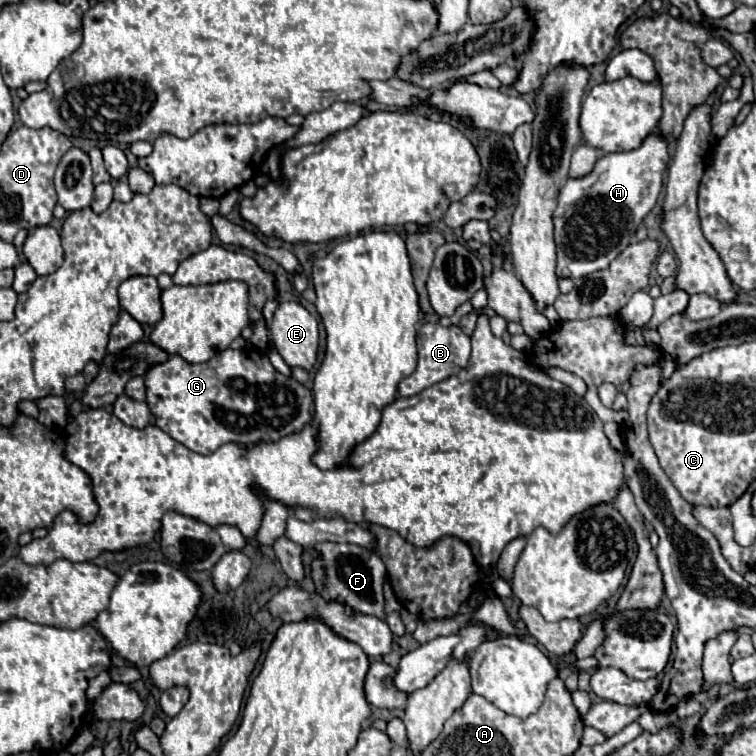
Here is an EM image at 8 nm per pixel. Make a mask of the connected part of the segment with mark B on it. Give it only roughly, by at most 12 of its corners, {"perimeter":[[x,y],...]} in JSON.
{"perimeter":[[456,325],[418,327],[418,367],[400,397],[456,375],[470,337]]}

